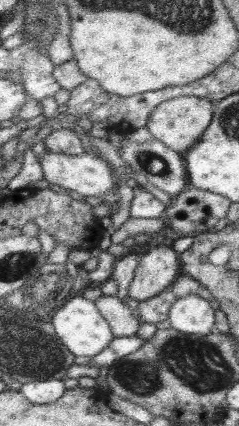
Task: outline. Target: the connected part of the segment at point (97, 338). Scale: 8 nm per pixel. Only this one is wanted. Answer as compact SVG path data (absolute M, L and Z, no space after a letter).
M82 294L68 300L62 308L49 313L47 318L53 325L59 341L66 345L74 356L96 356L115 340L109 323L98 312L96 303L86 299Z

